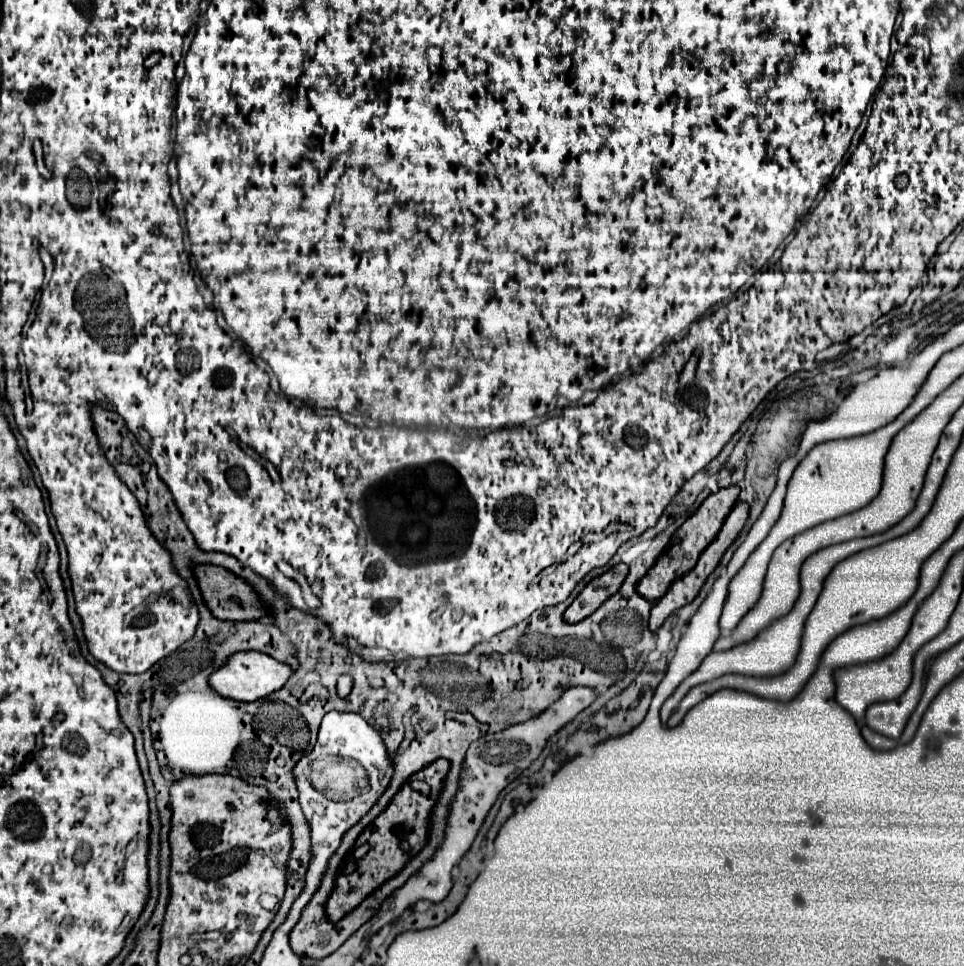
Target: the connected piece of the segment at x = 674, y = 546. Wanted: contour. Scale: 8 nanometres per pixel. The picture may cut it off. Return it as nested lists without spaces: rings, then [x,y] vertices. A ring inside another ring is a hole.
[[[739,486],[719,488],[719,492],[711,494],[711,496],[699,506],[699,510],[697,510],[691,518],[687,518],[687,522],[675,532],[673,542],[669,544],[669,548],[659,556],[659,560],[657,560],[655,566],[649,570],[649,574],[637,584],[637,592],[639,592],[643,598],[647,598],[647,600],[651,600],[651,602],[653,602],[653,600],[659,600],[659,598],[667,592],[667,588],[669,588],[677,578],[685,576],[685,574],[695,566],[695,562],[697,562],[697,558],[701,556],[701,552],[717,538],[717,534],[719,534],[719,530],[721,530],[721,526],[723,526],[727,514],[731,512],[731,508],[735,506],[735,502],[737,502],[737,498],[739,498],[739,492],[741,492]]]

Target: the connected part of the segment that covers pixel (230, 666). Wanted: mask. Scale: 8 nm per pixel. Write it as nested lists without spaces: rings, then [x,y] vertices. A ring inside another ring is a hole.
[[[245,652],[245,654],[233,654],[233,658],[229,658],[229,662],[221,670],[211,674],[209,684],[225,698],[239,700],[239,702],[255,702],[255,700],[267,698],[269,694],[281,690],[281,686],[285,686],[285,682],[289,680],[291,674],[293,674],[293,670],[287,664],[275,660],[267,654]]]

